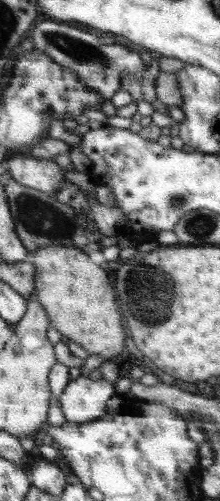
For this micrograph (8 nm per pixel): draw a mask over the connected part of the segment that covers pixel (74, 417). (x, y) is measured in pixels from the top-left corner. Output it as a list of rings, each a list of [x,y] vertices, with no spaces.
[[[81,375],[69,380],[59,401],[66,421],[85,423],[101,417],[105,413],[105,403],[113,395],[115,391],[111,383]]]

